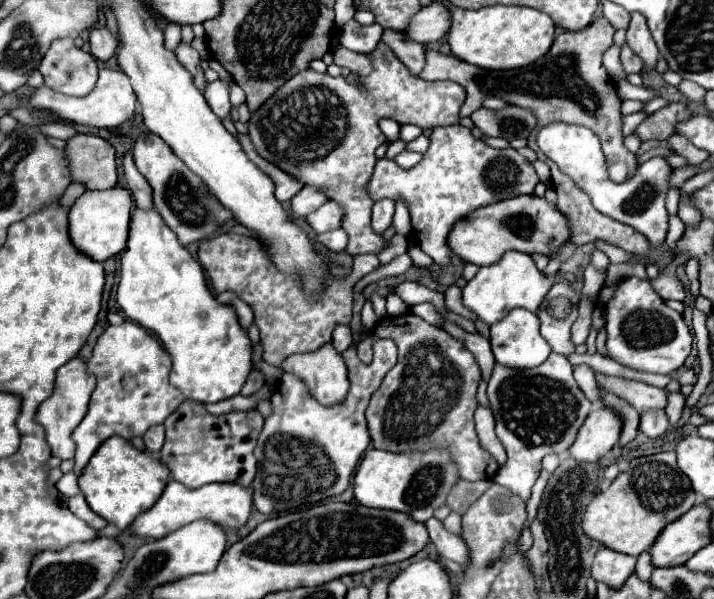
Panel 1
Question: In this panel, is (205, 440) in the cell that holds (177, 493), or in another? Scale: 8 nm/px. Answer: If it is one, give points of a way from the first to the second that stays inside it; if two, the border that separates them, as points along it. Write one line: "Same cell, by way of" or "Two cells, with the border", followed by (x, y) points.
Two cells, with the border (171, 479), (177, 480), (191, 489), (213, 483), (236, 483), (245, 487), (251, 487)

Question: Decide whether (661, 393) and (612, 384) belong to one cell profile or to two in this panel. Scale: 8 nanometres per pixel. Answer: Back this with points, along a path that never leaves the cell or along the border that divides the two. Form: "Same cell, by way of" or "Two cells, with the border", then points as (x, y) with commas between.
Same cell, by way of (637, 387)

